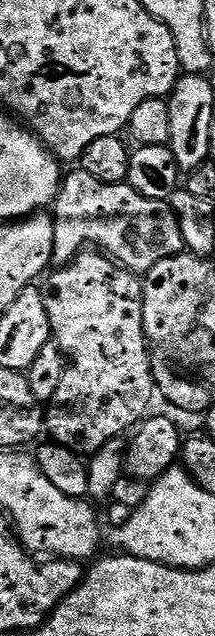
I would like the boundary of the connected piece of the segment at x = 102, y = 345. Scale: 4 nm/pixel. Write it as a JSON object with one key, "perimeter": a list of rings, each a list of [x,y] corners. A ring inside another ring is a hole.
{"perimeter":[[[85,249],[72,262],[57,266],[43,280],[42,290],[53,340],[66,360],[57,392],[46,407],[47,438],[90,457],[98,453],[106,441],[121,438],[125,434],[123,431],[131,432],[149,414],[156,383],[152,379],[154,361],[148,357],[150,344],[144,336],[144,285],[133,272],[99,250]]]}

